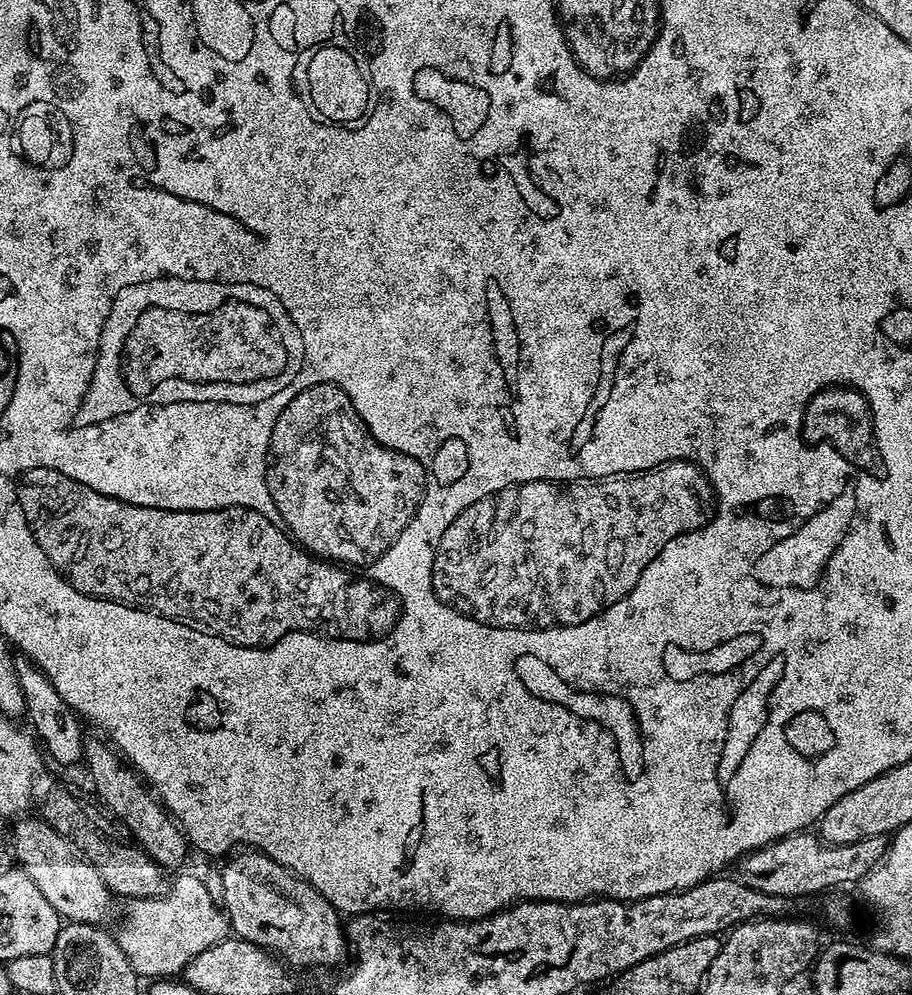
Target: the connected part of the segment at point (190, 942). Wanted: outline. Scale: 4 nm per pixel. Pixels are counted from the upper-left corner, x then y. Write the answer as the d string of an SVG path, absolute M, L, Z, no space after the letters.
M180 876L171 881L164 895L145 900L128 900L124 921L114 935L122 954L137 977L172 978L183 973L188 962L202 950L229 939L230 925L217 897L196 876Z

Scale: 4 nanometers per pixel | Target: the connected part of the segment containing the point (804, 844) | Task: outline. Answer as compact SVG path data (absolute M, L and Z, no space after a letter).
M811 831L795 832L741 856L738 861L738 879L759 892L789 898L812 896L815 892L824 892L839 884L856 886L867 878L874 866L880 864L889 843L888 836L875 836L862 838L862 842L827 844Z

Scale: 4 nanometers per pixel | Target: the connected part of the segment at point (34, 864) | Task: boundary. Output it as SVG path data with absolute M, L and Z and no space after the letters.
M17 819L14 824L16 829L12 832L10 848L15 863L30 874L30 878L34 878L34 886L42 890L46 902L50 902L50 906L54 906L56 913L65 921L103 925L104 919L112 912L114 893L108 889L106 882L102 882L102 878L98 878L98 870L94 870L94 866L90 866L90 862L70 842L66 842L62 834L58 834L58 830L42 819L28 819Z

